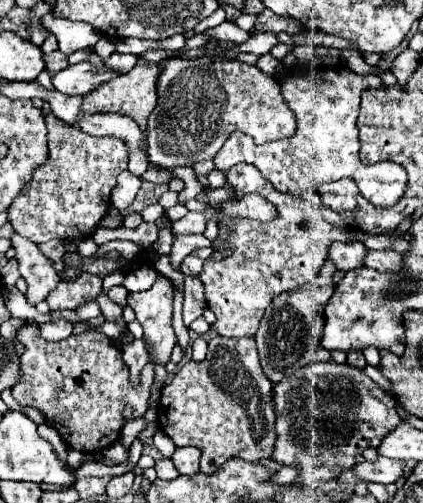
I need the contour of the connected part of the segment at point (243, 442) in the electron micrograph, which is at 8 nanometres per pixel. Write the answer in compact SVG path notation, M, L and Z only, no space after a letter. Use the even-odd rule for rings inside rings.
M215 337L209 341L209 351L205 361L195 363L187 361L181 365L169 385L161 391L159 401L159 425L173 439L177 447L197 447L201 449L201 473L213 475L227 459L239 457L243 461L261 461L271 457L273 443L275 443L275 407L273 407L273 383L265 377L259 357L255 339L227 339Z

